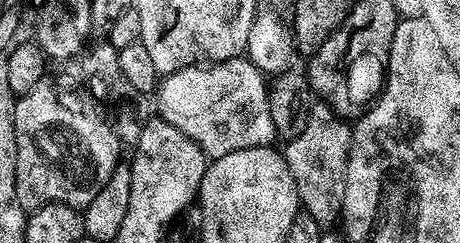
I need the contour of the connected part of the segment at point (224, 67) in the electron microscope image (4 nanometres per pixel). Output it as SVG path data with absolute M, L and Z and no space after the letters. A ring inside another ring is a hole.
M248 58L180 68L160 81L155 93L155 104L161 107L160 119L171 122L180 132L187 134L187 138L194 140L206 157L213 160L223 158L223 154L235 154L235 150L268 148L278 139L275 122L271 122L266 77Z

